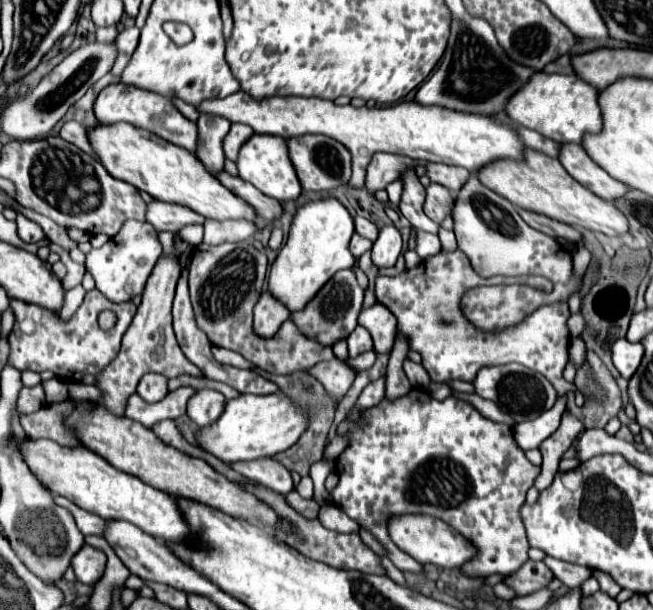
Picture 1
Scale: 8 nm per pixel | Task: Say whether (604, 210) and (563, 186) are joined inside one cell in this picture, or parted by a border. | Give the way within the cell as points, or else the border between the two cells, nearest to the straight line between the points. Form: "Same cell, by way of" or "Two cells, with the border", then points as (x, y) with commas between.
Same cell, by way of (578, 202)

